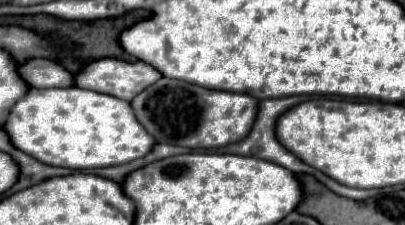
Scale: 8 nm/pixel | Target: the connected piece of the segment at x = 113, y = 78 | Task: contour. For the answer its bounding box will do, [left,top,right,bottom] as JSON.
[75,59,161,101]

